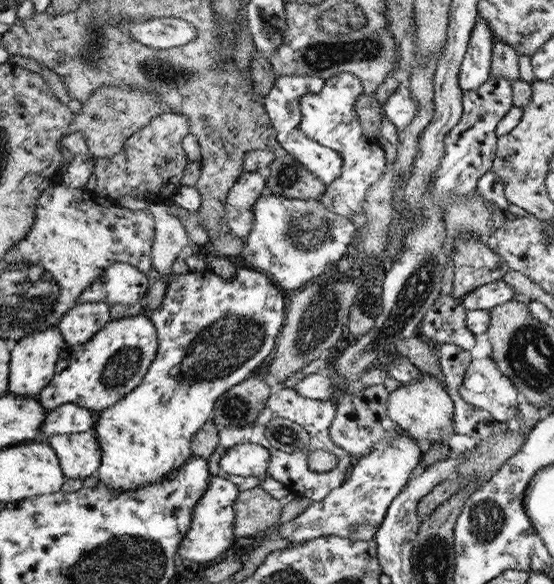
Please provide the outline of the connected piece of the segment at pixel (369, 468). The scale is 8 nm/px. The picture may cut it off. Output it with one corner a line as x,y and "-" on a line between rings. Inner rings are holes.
397,429
397,438
377,442
368,456
358,459
350,468
350,474
338,488
331,490
322,500
311,502
294,521
282,526
279,537
286,538
294,545
323,536
344,537
355,541
376,538
391,502
403,492
419,470
424,454
420,447
420,442
410,434

